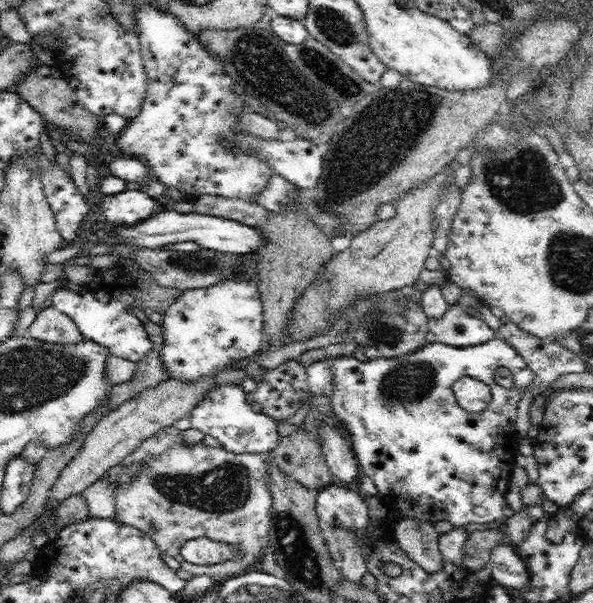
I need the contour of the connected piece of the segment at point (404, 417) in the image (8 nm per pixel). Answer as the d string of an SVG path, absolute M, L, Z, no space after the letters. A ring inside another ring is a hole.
M493 338L480 345L464 347L448 345L436 340L434 343L426 343L423 348L419 348L413 354L405 354L405 356L397 356L397 358L379 357L359 361L353 356L345 357L345 355L341 355L331 358L330 363L332 372L334 373L334 385L336 386L336 390L330 397L331 408L335 411L335 417L340 422L341 427L345 427L341 430L349 439L359 467L375 483L375 487L379 491L377 498L388 508L389 515L387 518L389 518L390 522L392 520L394 521L393 526L397 524L397 521L405 517L413 517L432 523L439 522L439 520L448 520L455 527L463 527L472 522L485 524L505 518L503 515L503 503L505 503L505 496L508 494L508 489L512 482L512 471L517 466L516 458L519 453L519 441L521 440L521 436L519 436L516 428L518 418L517 405L522 399L523 391L528 387L530 382L534 381L534 372L529 368L524 358L512 346L507 344L506 340ZM501 366L511 371L514 387L509 389L495 383L494 374L497 372L497 368L501 368ZM463 375L471 375L489 385L492 398L489 406L484 411L469 412L461 408L461 405L457 402L452 385Z

